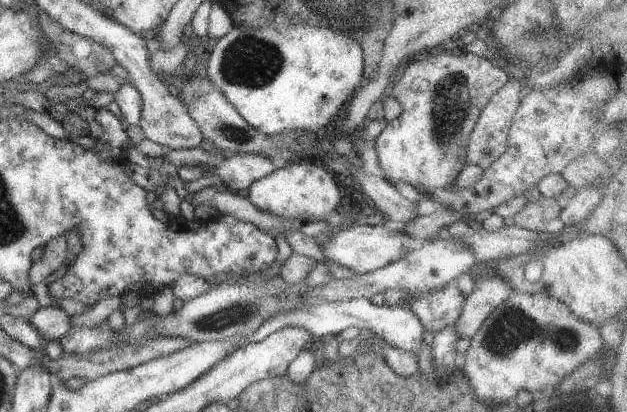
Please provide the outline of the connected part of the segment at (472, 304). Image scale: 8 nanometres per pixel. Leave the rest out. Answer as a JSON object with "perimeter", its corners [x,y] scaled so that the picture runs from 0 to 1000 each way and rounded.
{"perimeter":[[[769,636],[751,643],[745,663],[753,665],[756,694],[742,721],[724,794],[729,818],[748,823],[772,784],[774,769],[820,704]]]}

